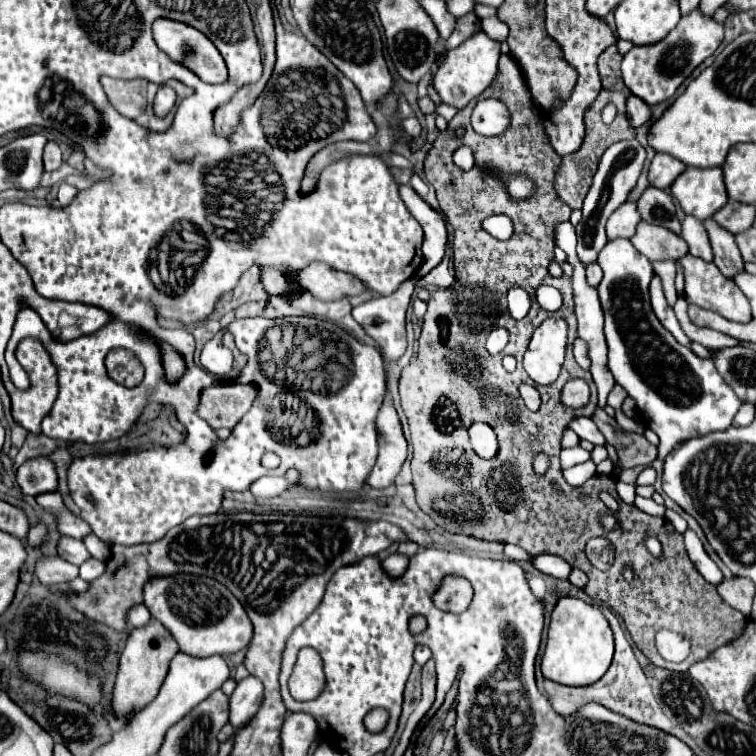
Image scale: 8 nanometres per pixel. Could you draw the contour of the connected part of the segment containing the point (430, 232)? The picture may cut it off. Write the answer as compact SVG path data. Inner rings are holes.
M400 184L400 198L404 200L408 212L420 222L420 226L424 230L424 246L422 246L424 262L418 270L418 276L426 276L444 258L444 250L446 250L446 242L448 242L446 222L440 216L440 212L430 208L430 204L416 194L416 190L412 186Z

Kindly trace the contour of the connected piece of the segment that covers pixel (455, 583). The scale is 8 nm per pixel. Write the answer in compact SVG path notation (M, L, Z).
M446 576L446 580L442 580L440 588L436 588L432 596L434 606L448 612L464 612L470 600L472 588L468 580L462 580L462 576Z

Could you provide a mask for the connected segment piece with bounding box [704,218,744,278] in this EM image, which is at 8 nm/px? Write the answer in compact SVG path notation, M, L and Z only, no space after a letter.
M712 218L704 220L704 226L708 230L710 244L714 250L714 264L720 268L720 272L726 278L734 278L736 274L744 272L744 260L734 242L734 236L728 230L720 228Z

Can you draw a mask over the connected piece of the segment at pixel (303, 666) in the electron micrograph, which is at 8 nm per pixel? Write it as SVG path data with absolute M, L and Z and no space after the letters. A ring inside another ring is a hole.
M309 647L309 654L304 654L306 648L298 652L298 662L290 676L290 694L296 700L312 700L324 688L324 671L320 654Z

